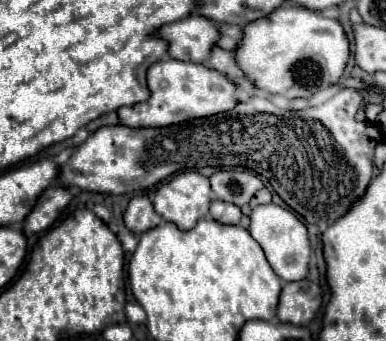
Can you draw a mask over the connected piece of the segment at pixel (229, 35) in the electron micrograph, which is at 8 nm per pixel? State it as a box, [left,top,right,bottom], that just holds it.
[217,24,241,52]

